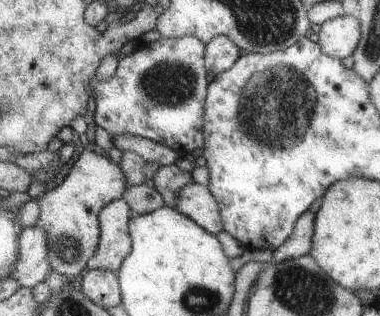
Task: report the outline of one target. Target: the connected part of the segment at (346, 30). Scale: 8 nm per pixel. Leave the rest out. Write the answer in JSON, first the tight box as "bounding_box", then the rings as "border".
{"bounding_box":[318,17,362,59],"border":[[[334,17],[322,23],[318,33],[318,43],[322,51],[334,59],[344,59],[354,53],[358,37],[362,37],[362,29],[358,29],[358,21],[354,17]]]}

